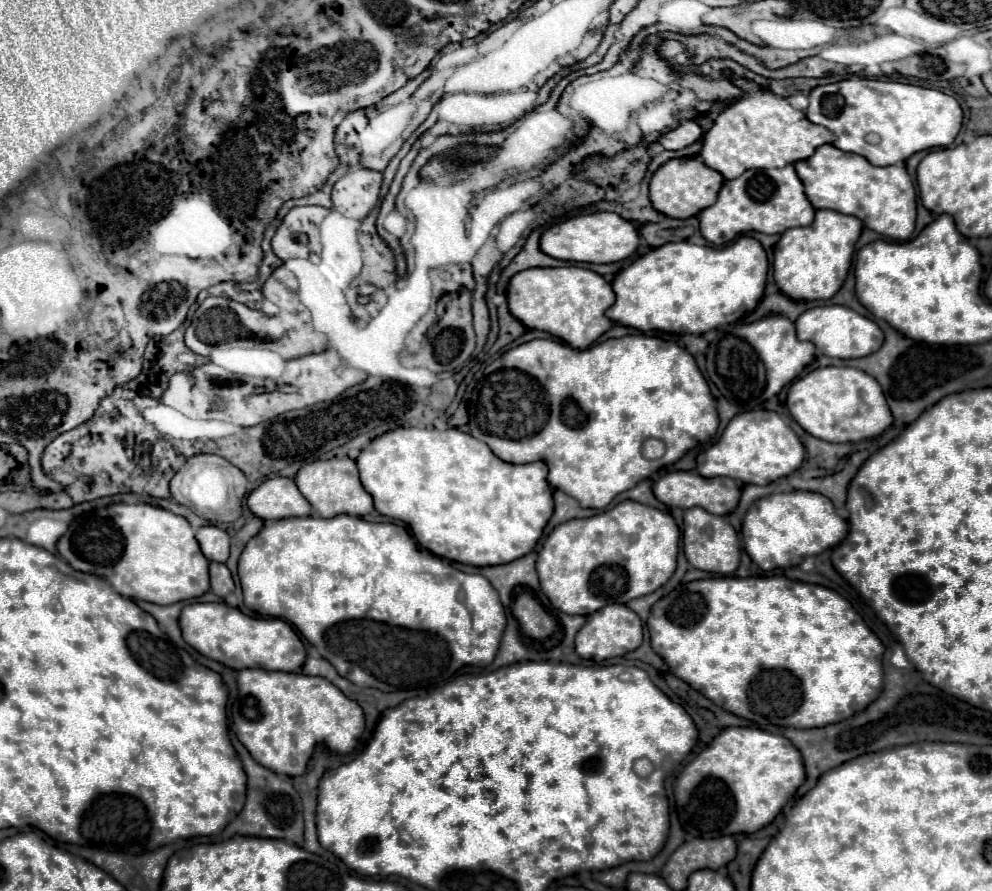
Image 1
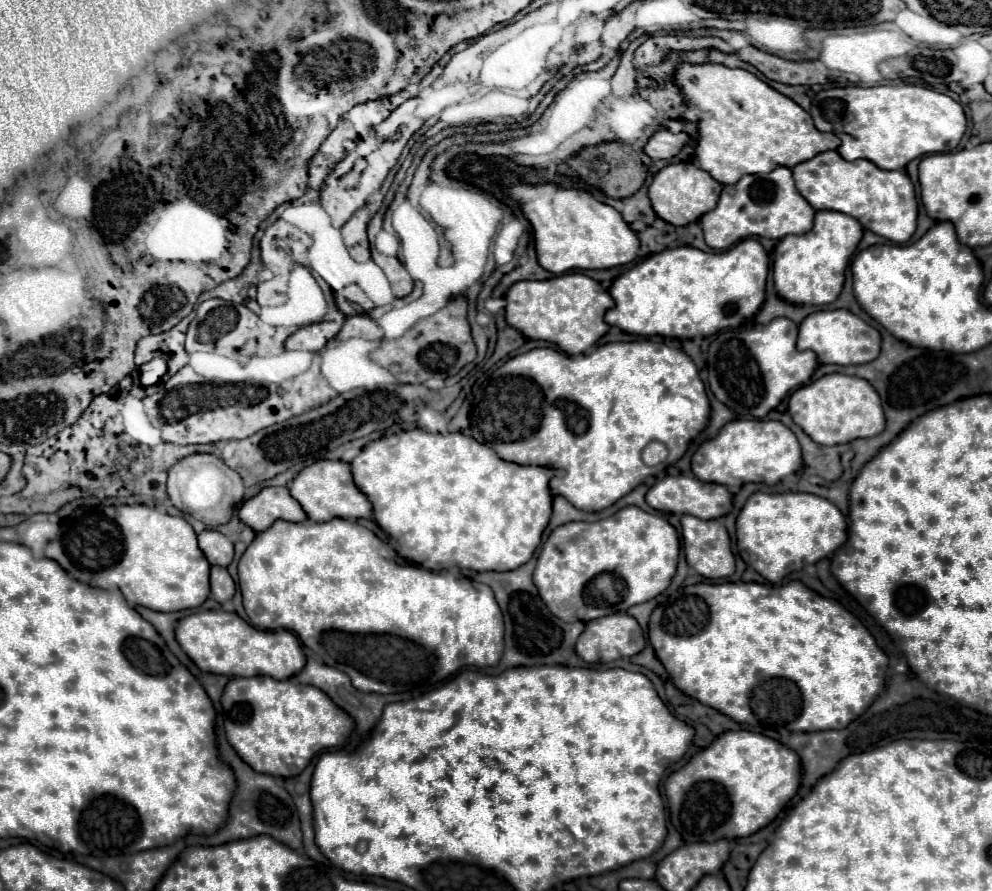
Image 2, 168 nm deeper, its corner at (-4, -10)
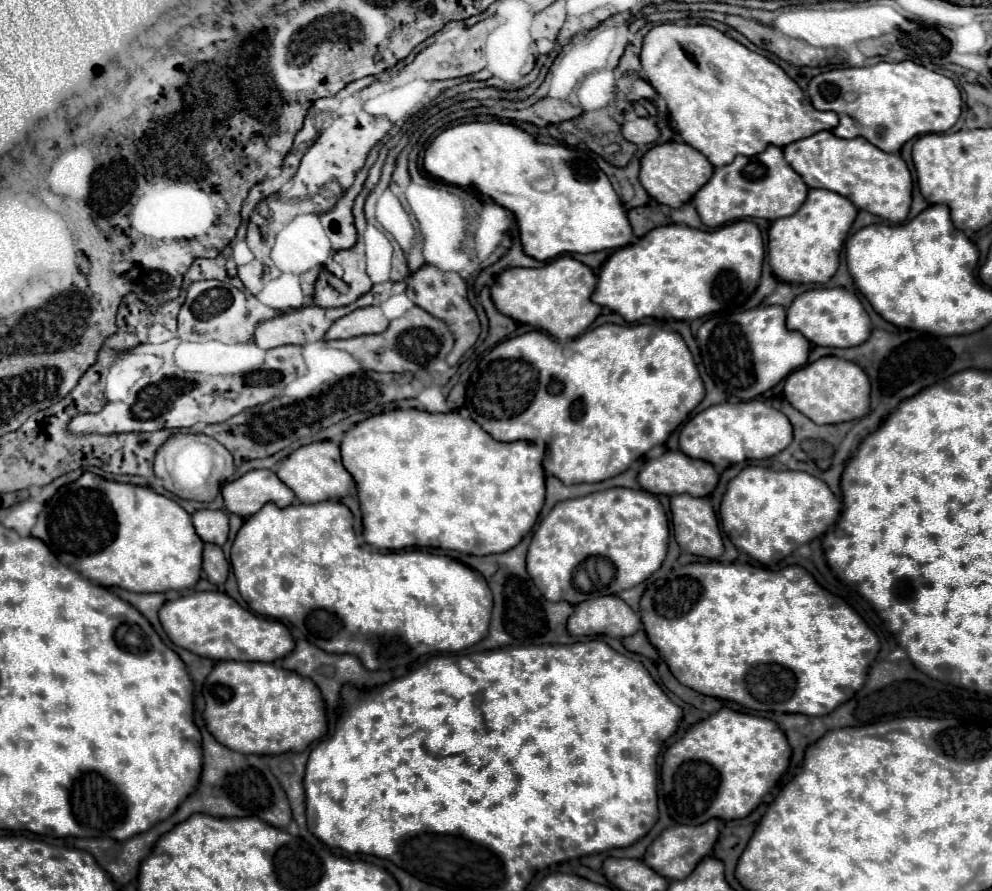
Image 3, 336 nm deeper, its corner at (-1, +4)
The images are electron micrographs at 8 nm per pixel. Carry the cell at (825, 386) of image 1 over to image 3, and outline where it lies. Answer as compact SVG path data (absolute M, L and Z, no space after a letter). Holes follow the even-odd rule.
M837 356L819 358L813 364L791 372L785 380L783 392L789 404L815 424L839 424L863 418L869 414L871 404L871 384L867 374L855 362Z

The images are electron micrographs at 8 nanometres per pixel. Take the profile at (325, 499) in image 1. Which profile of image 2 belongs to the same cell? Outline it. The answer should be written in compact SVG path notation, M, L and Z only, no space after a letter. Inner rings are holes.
M318 460L310 466L306 466L290 484L288 490L292 498L298 500L306 516L314 522L328 522L330 518L370 518L372 516L372 504L368 498L358 490L358 486L352 480L350 464L340 460Z

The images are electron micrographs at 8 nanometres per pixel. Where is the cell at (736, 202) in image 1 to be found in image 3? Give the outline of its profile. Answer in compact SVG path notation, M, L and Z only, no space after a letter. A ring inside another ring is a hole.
M769 146L757 156L737 156L731 164L715 168L713 178L693 196L691 202L707 228L719 228L743 218L777 220L791 216L803 206L807 192L807 184L803 184L801 176L787 164L783 150Z

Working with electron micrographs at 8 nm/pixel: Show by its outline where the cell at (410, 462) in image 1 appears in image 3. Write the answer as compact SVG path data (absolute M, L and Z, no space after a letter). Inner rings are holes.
M391 410L377 416L371 416L357 426L353 426L349 432L345 432L345 438L341 442L341 456L343 466L349 470L349 474L357 482L357 498L363 510L363 536L365 542L383 548L383 550L403 550L403 548L443 548L443 550L457 550L463 554L475 554L475 556L487 556L487 554L501 554L511 548L515 548L535 526L537 516L545 502L545 472L543 472L543 456L545 456L545 444L531 444L531 442L497 442L479 424L475 424L471 418L461 418L457 412L447 414L431 414L423 410Z

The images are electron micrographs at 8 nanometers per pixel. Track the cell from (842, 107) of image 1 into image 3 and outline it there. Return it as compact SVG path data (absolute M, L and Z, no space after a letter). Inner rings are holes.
M911 60L895 62L895 64L879 62L867 68L835 68L815 76L809 82L807 92L809 92L811 104L817 110L831 110L839 114L839 126L833 130L835 136L845 140L861 136L869 140L873 146L877 146L879 150L889 154L899 152L901 146L915 136L947 132L961 116L961 94L957 86L953 84L953 80L933 70L927 70L925 66L919 66Z

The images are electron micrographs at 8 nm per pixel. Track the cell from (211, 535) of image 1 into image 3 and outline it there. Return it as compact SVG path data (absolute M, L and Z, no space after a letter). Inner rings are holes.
M197 510L193 514L193 526L203 542L223 546L229 534L229 518L221 510Z

